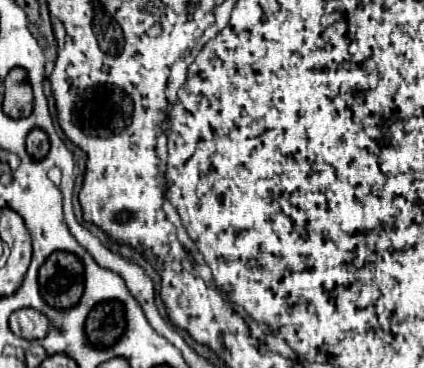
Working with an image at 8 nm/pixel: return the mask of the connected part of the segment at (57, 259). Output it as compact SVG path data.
M56 251L40 267L38 283L50 307L70 309L84 293L84 267L72 253Z

